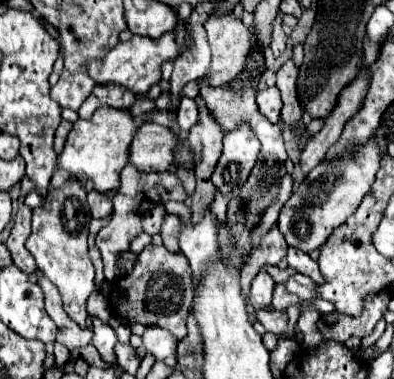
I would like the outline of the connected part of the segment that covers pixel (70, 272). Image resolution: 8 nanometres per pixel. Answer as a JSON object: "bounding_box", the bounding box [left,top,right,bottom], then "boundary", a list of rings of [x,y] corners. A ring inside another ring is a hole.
{"bounding_box":[27,181,95,327],"boundary":[[[67,181],[61,189],[47,193],[47,199],[41,207],[33,209],[33,229],[27,239],[27,251],[35,257],[37,267],[43,269],[45,277],[57,285],[61,297],[63,297],[63,307],[65,313],[81,327],[87,327],[87,311],[85,303],[91,291],[95,289],[93,277],[93,265],[87,255],[87,235],[89,235],[89,205],[85,197],[85,189],[79,185],[79,181]],[[65,205],[75,205],[75,215],[69,217],[65,211]]]}

